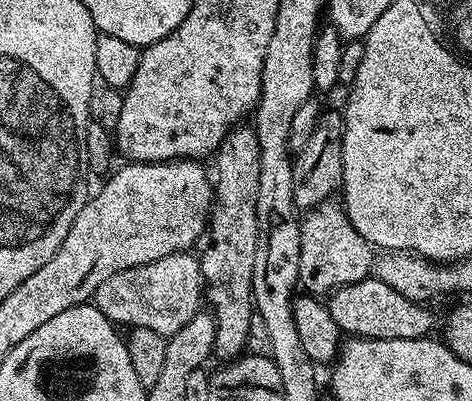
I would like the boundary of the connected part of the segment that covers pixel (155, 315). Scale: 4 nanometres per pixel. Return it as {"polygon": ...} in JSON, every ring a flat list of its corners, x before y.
{"polygon":[[184,252,114,274,97,288,93,304,110,322,120,327,153,328,153,332,170,336,185,328,185,324,189,324,189,320,200,313,199,298,201,302,203,289,198,257,194,253]]}

